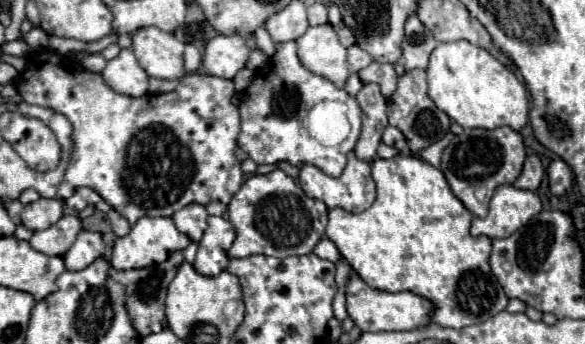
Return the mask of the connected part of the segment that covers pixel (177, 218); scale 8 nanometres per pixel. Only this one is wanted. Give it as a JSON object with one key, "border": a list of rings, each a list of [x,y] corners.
{"border":[[[189,204],[173,214],[173,222],[181,234],[191,238],[193,242],[199,242],[205,228],[207,228],[207,212],[201,204]]]}

